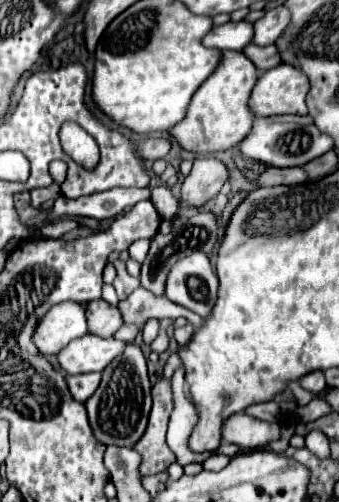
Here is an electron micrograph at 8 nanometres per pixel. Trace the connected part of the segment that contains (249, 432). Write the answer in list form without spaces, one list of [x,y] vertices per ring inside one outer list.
[[[234,414],[222,424],[222,440],[242,448],[262,448],[280,438],[280,424],[264,422],[246,414]]]

